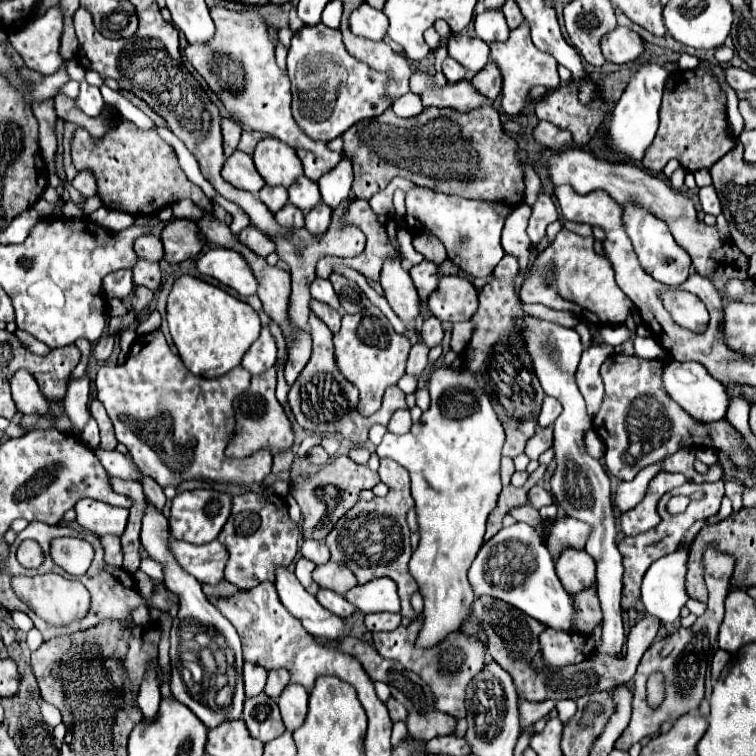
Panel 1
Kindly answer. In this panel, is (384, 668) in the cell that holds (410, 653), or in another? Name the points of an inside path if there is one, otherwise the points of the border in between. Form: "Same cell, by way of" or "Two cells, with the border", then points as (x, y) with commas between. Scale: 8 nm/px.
Two cells, with the border (374, 647), (379, 652), (379, 655), (387, 659), (394, 659), (396, 662), (401, 663), (408, 672), (412, 671), (414, 674), (419, 675), (430, 688)

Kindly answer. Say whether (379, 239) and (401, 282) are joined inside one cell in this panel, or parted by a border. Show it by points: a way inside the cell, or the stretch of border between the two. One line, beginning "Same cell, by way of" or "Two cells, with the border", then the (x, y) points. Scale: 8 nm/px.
Two cells, with the border (379, 282), (379, 279), (381, 278), (381, 269), (383, 268), (383, 263), (388, 258), (399, 258), (403, 261)

